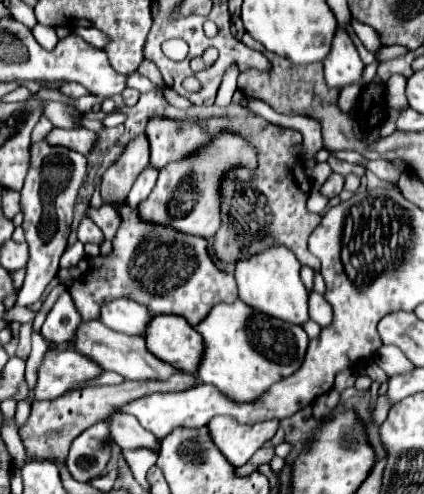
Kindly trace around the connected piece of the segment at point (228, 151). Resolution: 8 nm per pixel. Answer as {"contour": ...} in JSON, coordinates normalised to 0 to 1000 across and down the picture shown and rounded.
{"contour":[[[519,271],[467,316],[396,332],[377,348],[358,393],[325,417],[335,445],[377,457],[410,457],[410,466],[429,474],[500,482],[519,457],[514,368],[547,336],[575,336],[590,344],[604,336],[604,304],[552,271]]]}

